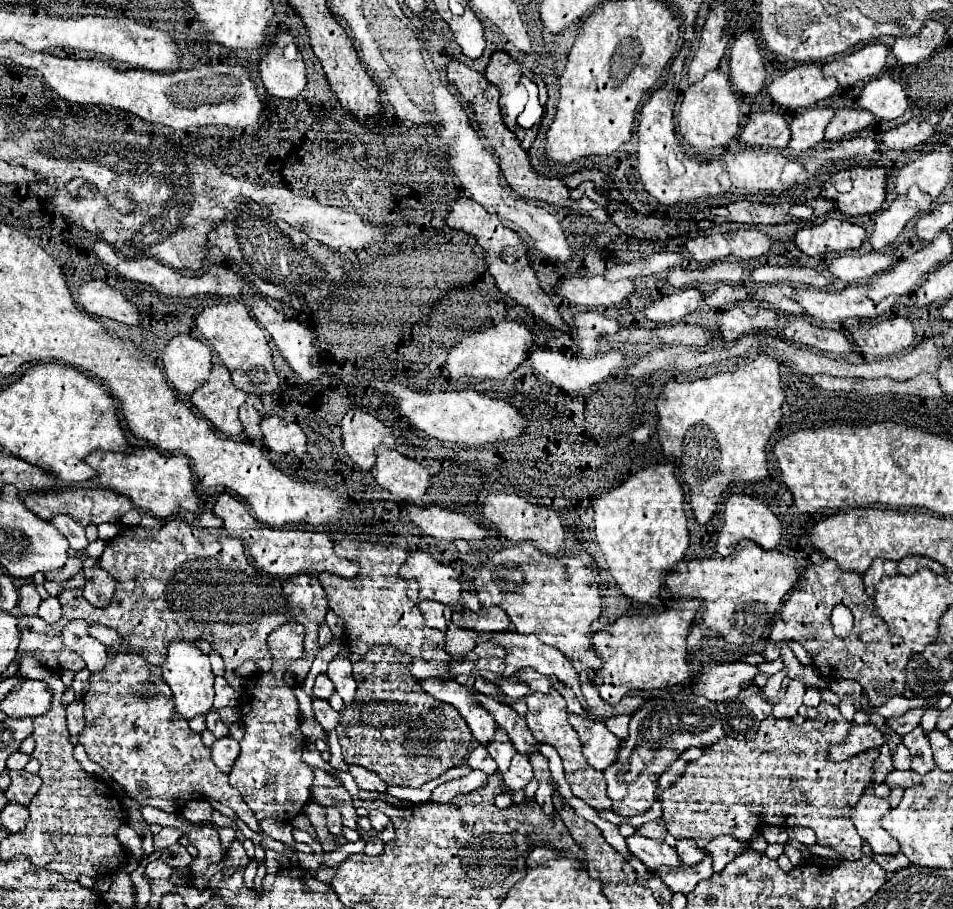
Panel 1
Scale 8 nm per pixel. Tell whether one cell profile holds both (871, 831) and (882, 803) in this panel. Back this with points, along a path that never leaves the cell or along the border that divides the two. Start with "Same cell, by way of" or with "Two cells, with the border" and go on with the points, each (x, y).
Same cell, by way of (867, 832), (879, 812)

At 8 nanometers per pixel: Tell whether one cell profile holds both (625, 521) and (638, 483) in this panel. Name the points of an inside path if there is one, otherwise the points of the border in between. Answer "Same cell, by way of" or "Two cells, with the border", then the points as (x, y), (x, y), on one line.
Same cell, by way of (628, 521)

